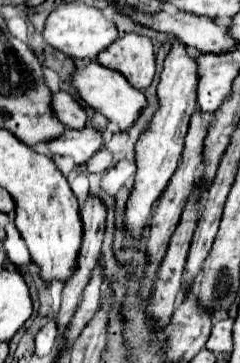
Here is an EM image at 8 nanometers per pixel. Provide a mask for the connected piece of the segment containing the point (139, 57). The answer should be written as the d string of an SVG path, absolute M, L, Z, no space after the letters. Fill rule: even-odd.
M126 34L114 40L98 54L98 62L110 70L122 72L132 88L144 90L154 80L154 46L142 34Z

